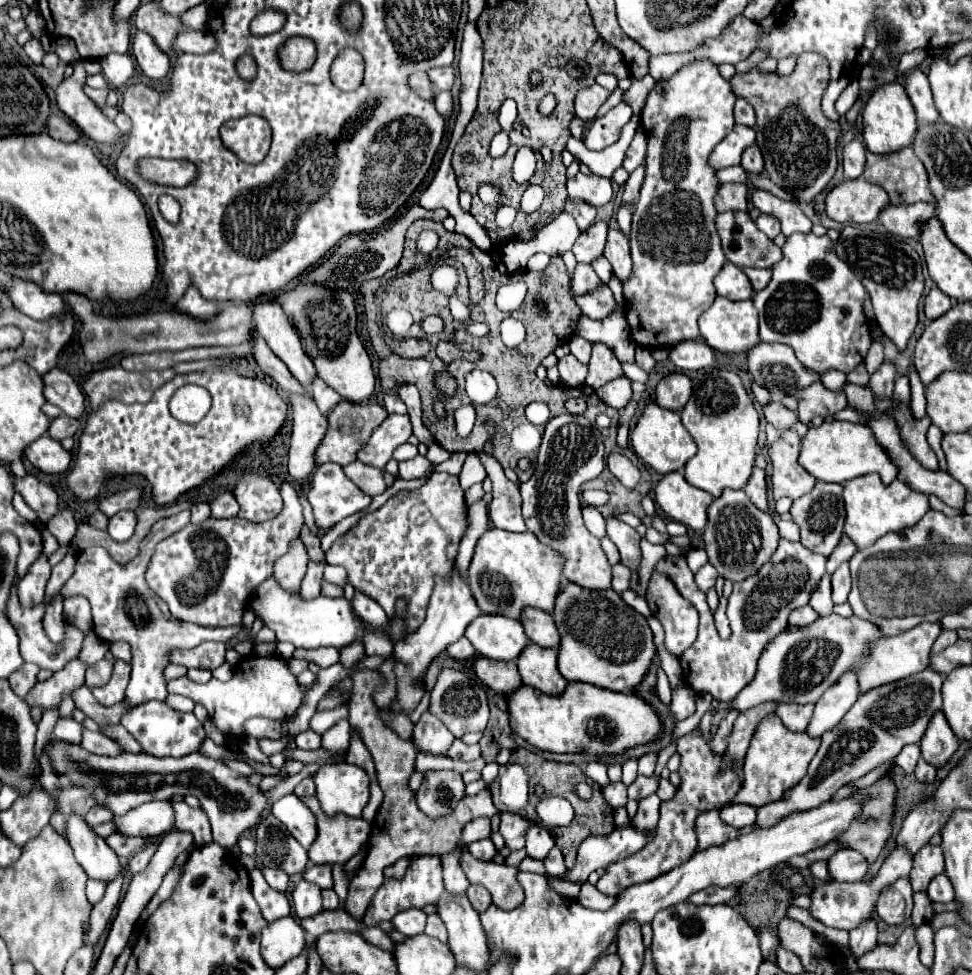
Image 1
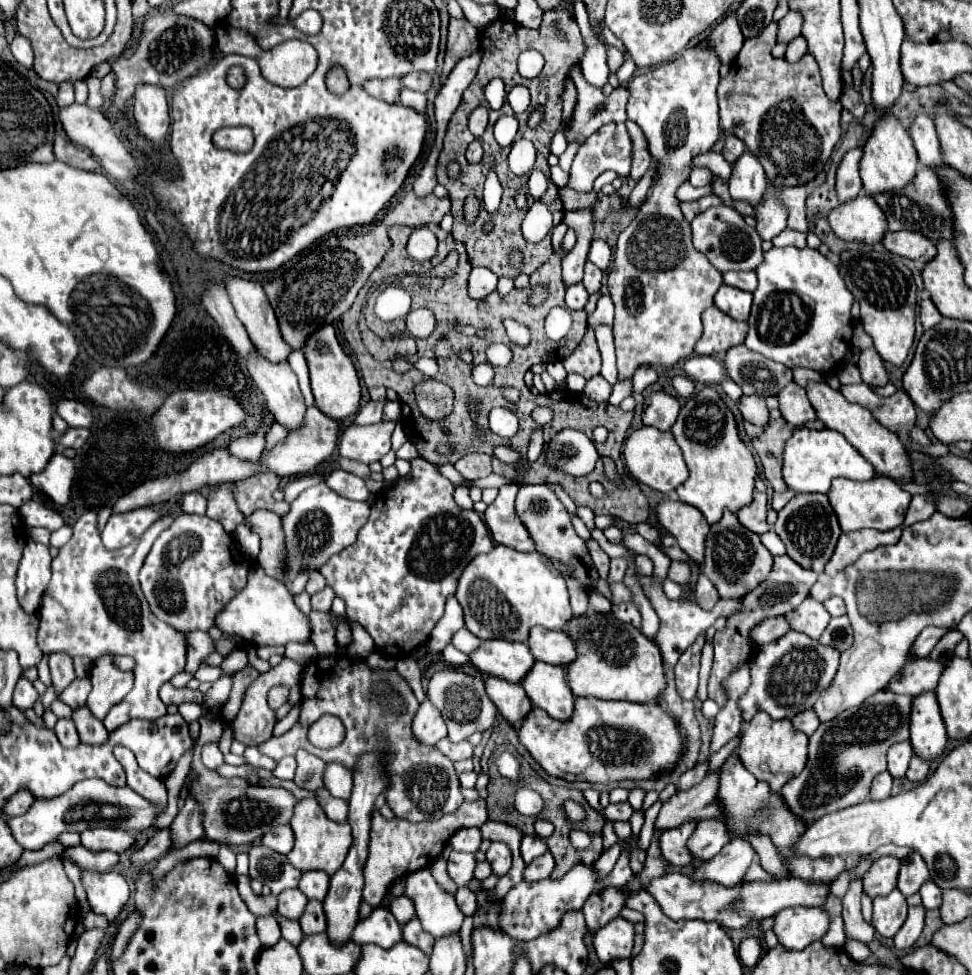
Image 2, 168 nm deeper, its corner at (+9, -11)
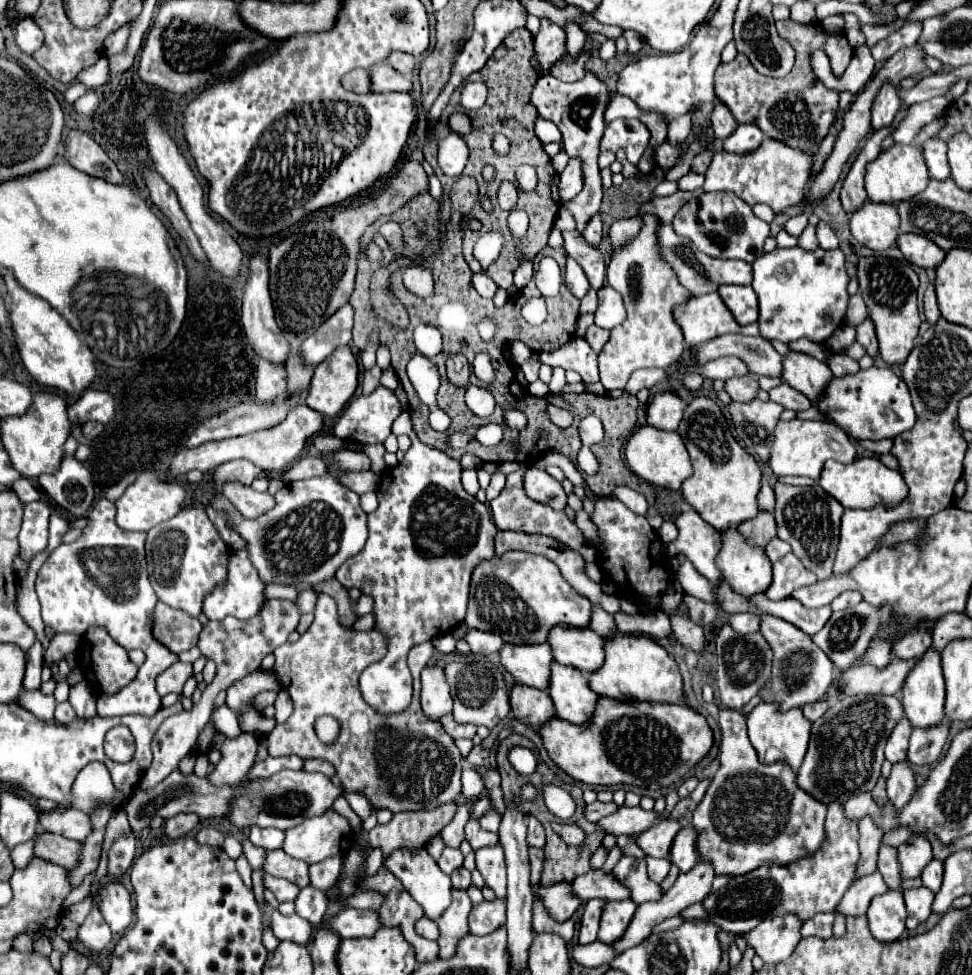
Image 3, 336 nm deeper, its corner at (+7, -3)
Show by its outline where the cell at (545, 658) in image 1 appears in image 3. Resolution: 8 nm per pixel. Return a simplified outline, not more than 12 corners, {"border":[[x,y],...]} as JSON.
{"border":[[550,665],[556,717],[576,725],[592,717],[598,695],[582,671]]}

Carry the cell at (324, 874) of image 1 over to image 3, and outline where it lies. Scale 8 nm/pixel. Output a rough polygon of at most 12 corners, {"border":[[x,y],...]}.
{"border":[[340,859],[308,867],[310,885],[326,893],[336,885]]}

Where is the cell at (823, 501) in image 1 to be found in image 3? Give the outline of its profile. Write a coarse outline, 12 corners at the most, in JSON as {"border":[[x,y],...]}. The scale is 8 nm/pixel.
{"border":[[776,483],[778,537],[832,575],[844,507],[818,483]]}

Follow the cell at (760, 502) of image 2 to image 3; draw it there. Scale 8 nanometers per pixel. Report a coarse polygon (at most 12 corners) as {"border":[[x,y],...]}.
{"border":[[770,511],[742,521],[738,529],[750,543],[766,547],[776,535]]}

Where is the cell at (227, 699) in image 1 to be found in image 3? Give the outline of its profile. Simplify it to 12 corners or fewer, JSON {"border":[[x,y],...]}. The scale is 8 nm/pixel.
{"border":[[174,663],[156,679],[156,689],[164,697],[180,695],[190,677],[192,663]]}

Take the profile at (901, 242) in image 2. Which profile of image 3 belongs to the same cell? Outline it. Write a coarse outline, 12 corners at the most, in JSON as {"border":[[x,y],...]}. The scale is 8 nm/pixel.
{"border":[[916,233],[898,235],[906,259],[934,269],[946,255],[936,243]]}

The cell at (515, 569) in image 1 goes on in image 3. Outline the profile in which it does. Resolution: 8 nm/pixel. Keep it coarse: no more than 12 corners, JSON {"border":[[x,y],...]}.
{"border":[[508,551],[476,565],[468,627],[544,643],[588,627],[592,603],[550,559]]}

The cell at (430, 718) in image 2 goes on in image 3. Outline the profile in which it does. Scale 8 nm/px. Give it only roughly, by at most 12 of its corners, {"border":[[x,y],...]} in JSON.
{"border":[[440,667],[422,671],[422,711],[442,719],[452,697]]}

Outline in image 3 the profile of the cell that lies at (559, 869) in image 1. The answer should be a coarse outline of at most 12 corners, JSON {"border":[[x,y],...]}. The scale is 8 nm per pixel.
{"border":[[530,849],[530,879],[540,883],[544,849]]}

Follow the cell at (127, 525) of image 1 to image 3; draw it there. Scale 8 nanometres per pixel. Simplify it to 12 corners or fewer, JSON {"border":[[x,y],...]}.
{"border":[[142,471],[116,501],[116,525],[150,531],[180,511],[182,481]]}

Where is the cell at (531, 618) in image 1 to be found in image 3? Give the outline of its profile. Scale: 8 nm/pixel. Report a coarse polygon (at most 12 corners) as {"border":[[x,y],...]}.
{"border":[[556,625],[548,645],[558,663],[596,671],[602,637],[590,629]]}

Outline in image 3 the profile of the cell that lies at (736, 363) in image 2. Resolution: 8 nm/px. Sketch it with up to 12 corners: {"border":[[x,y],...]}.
{"border":[[720,335],[700,345],[698,365],[734,355],[748,371],[782,375],[782,355],[762,337]]}

